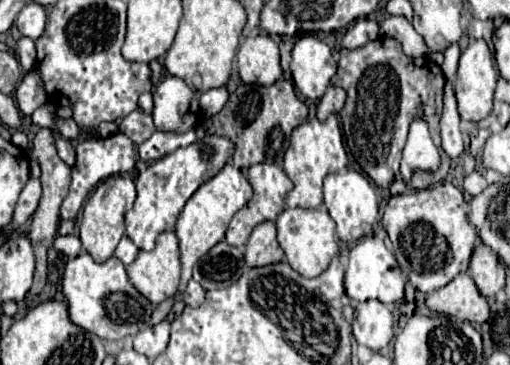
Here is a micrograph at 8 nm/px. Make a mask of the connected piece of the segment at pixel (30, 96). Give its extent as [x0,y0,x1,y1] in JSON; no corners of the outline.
[16,69,48,115]

